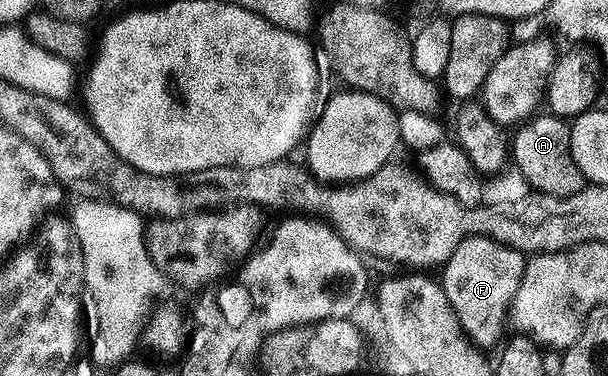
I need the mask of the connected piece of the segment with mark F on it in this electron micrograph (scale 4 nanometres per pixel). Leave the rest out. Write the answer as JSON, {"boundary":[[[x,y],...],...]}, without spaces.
{"boundary":[[[487,236],[465,238],[445,261],[439,274],[441,287],[453,306],[459,324],[474,346],[496,347],[506,337],[505,322],[507,326],[511,318],[513,298],[519,292],[525,275],[526,261],[526,255]]]}

